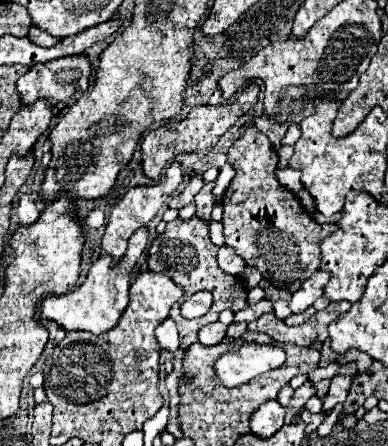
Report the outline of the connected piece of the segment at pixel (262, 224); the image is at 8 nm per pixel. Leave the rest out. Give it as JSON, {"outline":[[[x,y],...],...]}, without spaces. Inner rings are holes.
{"outline":[[[254,126],[246,128],[228,150],[228,164],[236,170],[234,180],[224,192],[224,238],[226,246],[256,268],[270,284],[294,294],[302,282],[320,268],[318,244],[334,232],[334,224],[318,224],[276,178],[278,154],[268,138]]]}

